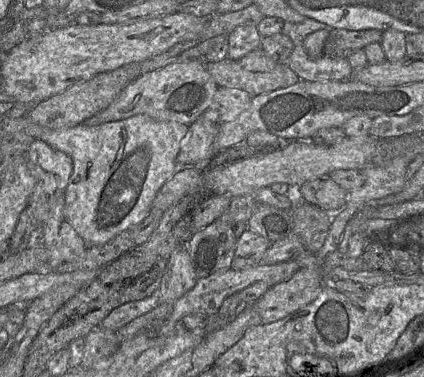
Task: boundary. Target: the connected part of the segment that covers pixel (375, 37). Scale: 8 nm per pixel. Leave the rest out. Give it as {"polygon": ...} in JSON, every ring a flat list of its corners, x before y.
{"polygon":[[332,28,324,45,323,54,331,58,347,58,353,51,364,49,367,45,377,42,380,43,382,32,376,29,365,30,346,30]]}

